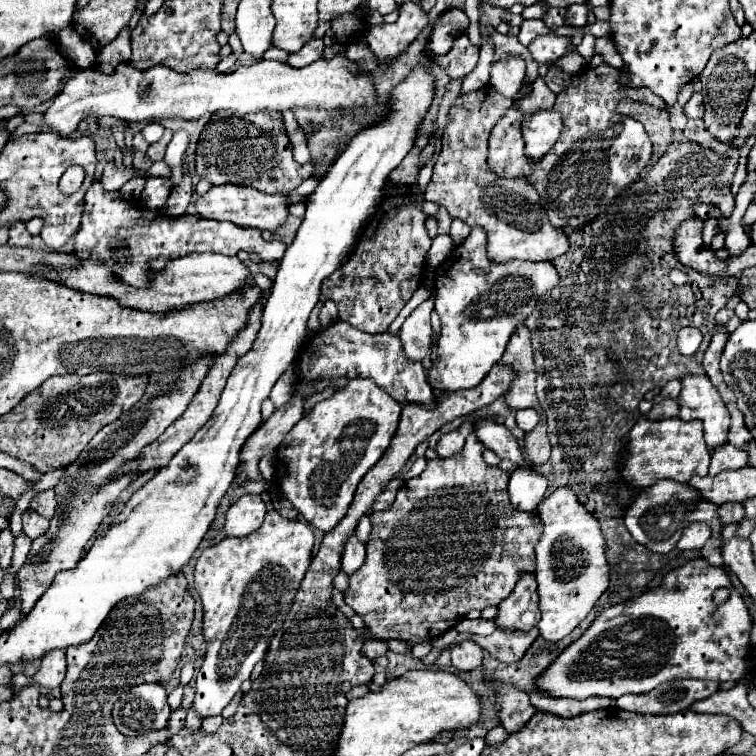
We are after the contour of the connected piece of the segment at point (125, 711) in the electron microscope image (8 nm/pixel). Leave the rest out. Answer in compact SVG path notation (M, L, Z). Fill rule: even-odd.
M141 683L125 691L113 705L117 729L127 737L163 729L169 723L171 707L161 683Z

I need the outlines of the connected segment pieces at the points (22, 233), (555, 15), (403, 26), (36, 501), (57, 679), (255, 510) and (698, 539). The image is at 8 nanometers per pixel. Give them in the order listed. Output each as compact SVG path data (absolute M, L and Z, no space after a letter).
M17 221L9 227L9 245L19 245L19 247L25 247L31 243L31 235L27 233L25 229L25 223L23 221Z
M547 9L547 13L543 15L543 21L549 29L557 29L565 25L565 9Z
M403 3L399 7L399 19L395 23L371 25L365 33L365 41L373 51L379 65L391 67L393 61L407 51L413 39L429 23L427 13L415 3Z
M47 489L47 491L41 491L37 493L33 499L31 499L31 505L29 505L33 511L37 511L39 515L51 519L55 515L55 507L57 507L57 501L55 501L55 491L53 489Z
M51 651L49 655L45 655L45 659L41 659L41 667L39 671L33 675L33 681L55 689L61 685L65 677L65 651Z
M243 495L235 505L229 507L225 519L227 537L245 537L261 527L267 513L267 505L261 495Z
M691 523L689 529L685 529L685 535L679 539L679 549L701 549L705 541L711 537L711 529L707 523Z

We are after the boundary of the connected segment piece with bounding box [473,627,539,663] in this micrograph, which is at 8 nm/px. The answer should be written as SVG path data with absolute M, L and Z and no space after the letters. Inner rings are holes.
M533 627L531 631L495 631L487 637L479 637L475 635L475 643L479 643L485 651L489 651L495 659L505 661L505 663L513 663L517 659L521 659L521 655L525 655L525 651L533 645L533 641L539 637L537 627Z

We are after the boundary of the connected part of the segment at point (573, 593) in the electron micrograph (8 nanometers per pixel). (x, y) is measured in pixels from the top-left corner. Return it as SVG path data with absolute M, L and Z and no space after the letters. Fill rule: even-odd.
M559 487L543 499L537 507L537 515L543 523L543 535L535 547L535 579L539 583L537 593L541 611L537 627L543 639L561 641L587 617L597 599L605 593L611 571L609 561L605 559L605 541L597 517L579 503L577 495L569 487Z

